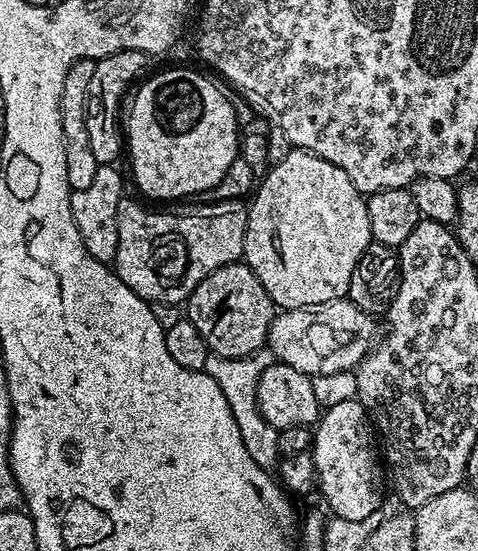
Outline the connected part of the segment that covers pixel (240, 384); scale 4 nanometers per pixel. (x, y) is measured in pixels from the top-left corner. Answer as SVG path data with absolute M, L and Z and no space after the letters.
M261 349L253 355L246 357L222 357L209 354L204 372L218 383L218 389L222 389L222 397L226 397L226 405L230 407L230 413L234 415L234 425L238 425L238 433L242 437L242 445L246 447L246 453L250 455L256 464L265 469L277 466L280 450L278 449L277 428L271 427L262 417L262 413L256 404L256 385L258 377L274 362L271 351Z

